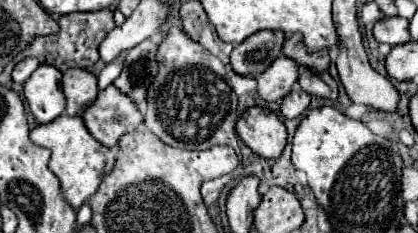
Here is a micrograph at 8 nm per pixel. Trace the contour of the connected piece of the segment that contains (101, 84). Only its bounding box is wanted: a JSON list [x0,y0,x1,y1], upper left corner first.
[98,62,122,90]

